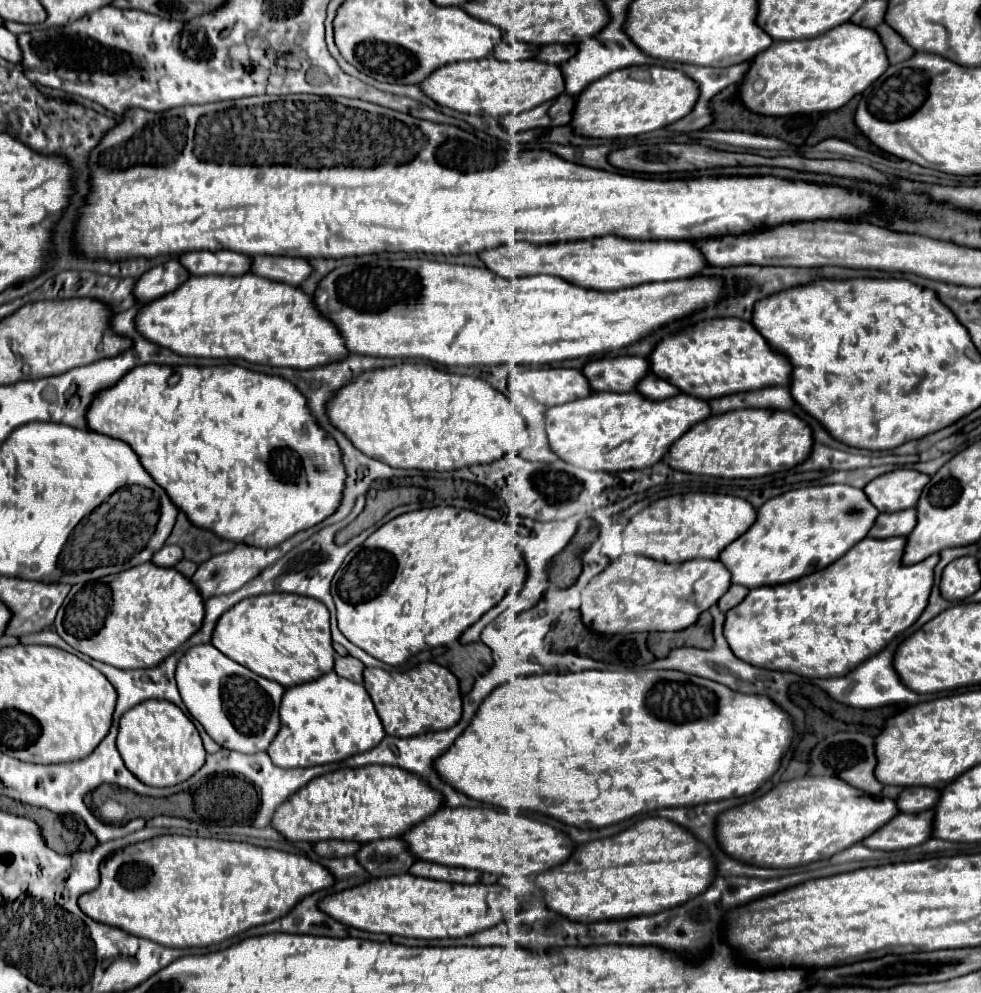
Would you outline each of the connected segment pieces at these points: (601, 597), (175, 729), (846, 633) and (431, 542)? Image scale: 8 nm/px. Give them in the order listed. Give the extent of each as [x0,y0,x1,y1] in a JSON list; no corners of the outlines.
[[582,555,730,633],[116,701,206,787],[724,537,938,677],[332,505,526,667]]

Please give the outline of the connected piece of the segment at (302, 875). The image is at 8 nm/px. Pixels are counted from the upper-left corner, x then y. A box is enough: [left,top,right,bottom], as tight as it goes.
[78,835,334,947]

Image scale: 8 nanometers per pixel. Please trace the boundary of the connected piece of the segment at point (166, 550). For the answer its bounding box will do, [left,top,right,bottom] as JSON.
[152,545,182,567]

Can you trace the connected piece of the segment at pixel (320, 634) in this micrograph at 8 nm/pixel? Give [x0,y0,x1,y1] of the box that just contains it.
[212,593,334,687]

